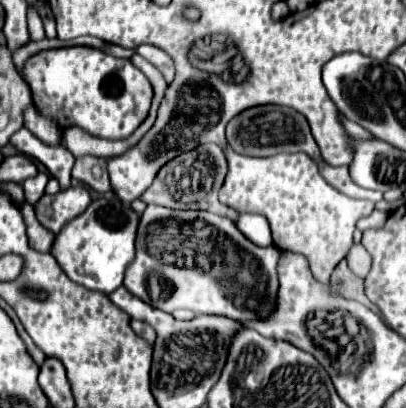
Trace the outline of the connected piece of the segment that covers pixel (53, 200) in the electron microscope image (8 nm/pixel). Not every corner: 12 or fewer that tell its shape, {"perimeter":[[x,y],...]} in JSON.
{"perimeter":[[81,186],[41,196],[37,220],[57,234],[91,196]]}

